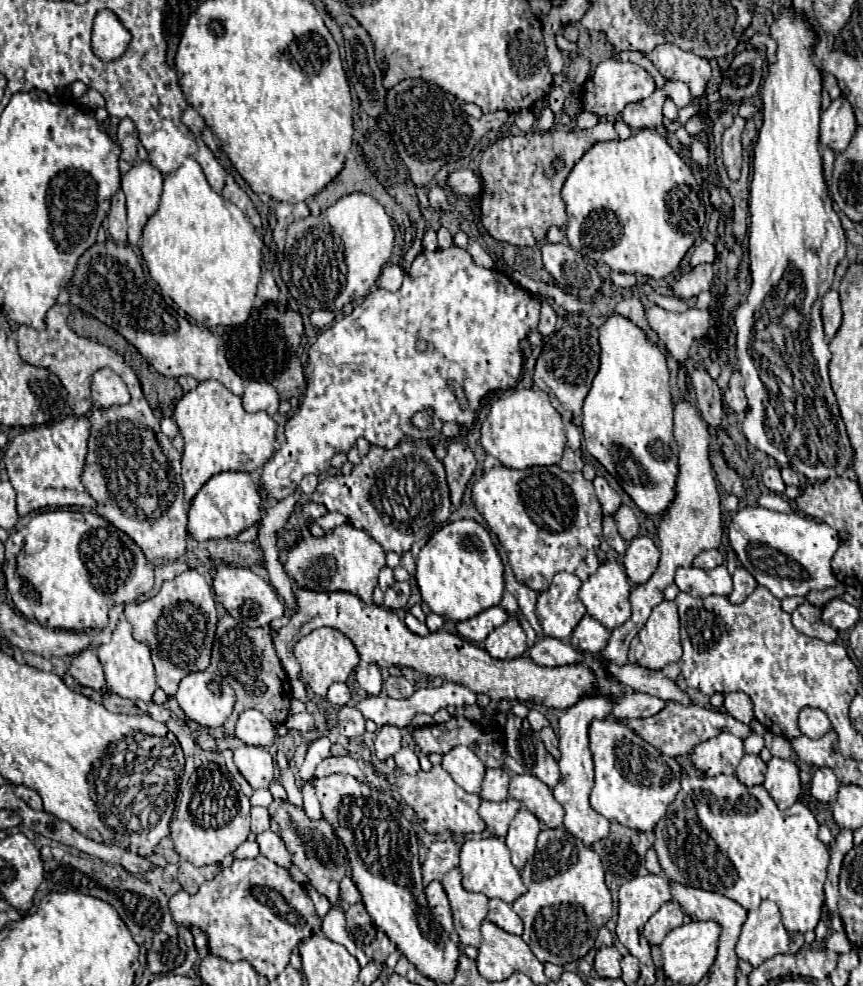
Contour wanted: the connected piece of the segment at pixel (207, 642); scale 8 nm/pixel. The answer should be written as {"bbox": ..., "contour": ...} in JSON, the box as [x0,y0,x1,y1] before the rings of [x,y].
{"bbox":[124,569,218,695],"contour":[[[194,569],[184,571],[182,575],[178,575],[172,581],[164,581],[162,589],[158,591],[158,595],[142,601],[142,603],[130,603],[124,609],[126,619],[132,625],[134,631],[134,639],[146,641],[146,645],[152,649],[152,661],[156,667],[156,679],[158,685],[164,693],[168,695],[176,695],[176,687],[180,683],[180,679],[190,673],[192,669],[206,669],[210,665],[210,649],[212,649],[212,641],[214,641],[214,633],[216,633],[216,623],[218,623],[218,615],[216,615],[216,601],[214,601],[214,593],[212,587],[208,585],[208,581]]]}

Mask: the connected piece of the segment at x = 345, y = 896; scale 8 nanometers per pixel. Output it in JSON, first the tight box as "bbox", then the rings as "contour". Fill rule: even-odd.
{"bbox":[340,877,362,905],"contour":[[[344,877],[344,879],[340,881],[340,899],[342,899],[344,903],[348,903],[348,905],[354,905],[354,903],[362,901],[360,891],[356,889],[356,885],[354,885],[354,881],[352,881],[350,877]]]}

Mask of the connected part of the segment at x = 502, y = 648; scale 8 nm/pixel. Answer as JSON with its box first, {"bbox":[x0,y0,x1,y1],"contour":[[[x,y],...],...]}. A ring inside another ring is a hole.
{"bbox":[484,617,528,659],"contour":[[[510,617],[498,629],[494,629],[484,643],[486,643],[486,651],[494,659],[516,659],[522,657],[524,651],[528,649],[526,633],[522,631],[520,623],[514,617]]]}

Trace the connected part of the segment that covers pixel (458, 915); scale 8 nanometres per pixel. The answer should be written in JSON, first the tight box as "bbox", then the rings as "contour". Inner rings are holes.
{"bbox":[442,867,488,947],"contour":[[[454,867],[442,879],[442,887],[452,905],[454,927],[460,937],[460,945],[462,947],[466,947],[466,945],[478,947],[482,941],[480,923],[486,919],[486,913],[488,913],[488,897],[484,893],[466,891],[460,881],[462,881],[460,869]]]}

